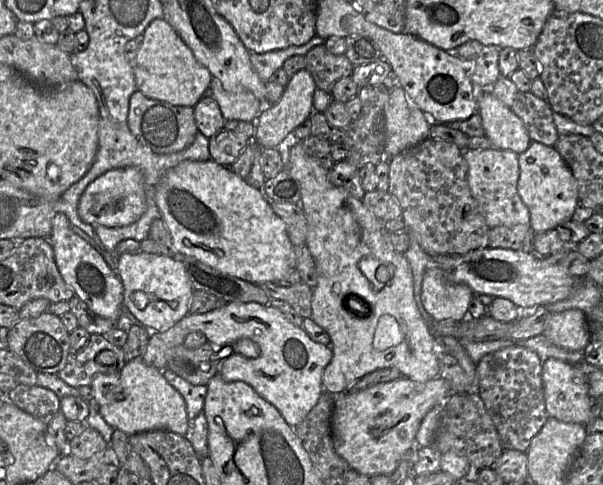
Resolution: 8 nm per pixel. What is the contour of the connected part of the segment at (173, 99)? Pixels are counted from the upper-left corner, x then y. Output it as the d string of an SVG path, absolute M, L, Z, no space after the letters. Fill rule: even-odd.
M165 18L153 20L145 29L133 67L138 90L148 98L175 106L194 107L204 97L213 78Z

